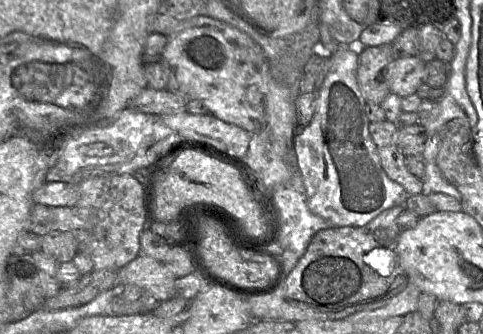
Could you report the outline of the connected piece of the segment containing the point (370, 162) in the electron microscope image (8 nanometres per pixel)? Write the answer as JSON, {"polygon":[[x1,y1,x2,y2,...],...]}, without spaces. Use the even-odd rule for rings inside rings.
{"polygon":[[340,46,330,56,330,68,318,91,314,117,307,126,301,127,300,130,298,129,293,142,293,148,297,158,297,168,302,176,305,186,308,208,315,215,330,221,333,224,333,227,362,227,377,217,384,210,395,206,404,205,409,197,409,194,406,192,406,190,400,184,391,180,383,170,378,154,378,148,370,135,369,126,371,122,368,120,365,112,366,101,361,93,356,76,358,68,358,56,359,49,357,47,349,46]]}

